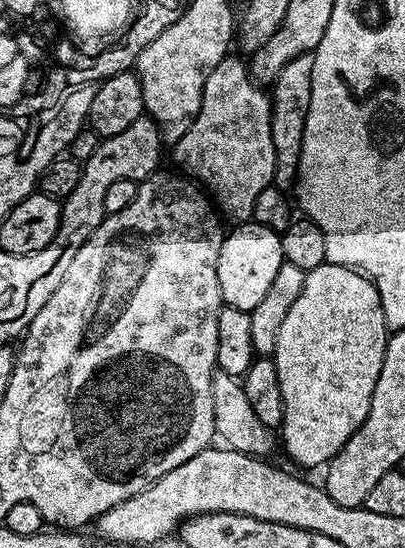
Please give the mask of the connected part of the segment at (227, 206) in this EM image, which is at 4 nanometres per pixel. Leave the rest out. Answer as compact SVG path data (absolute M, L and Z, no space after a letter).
M234 53L227 54L208 73L208 81L204 81L204 97L196 121L192 121L188 133L172 147L175 161L183 167L181 170L201 184L227 220L253 220L256 197L274 182L271 96L261 90L265 91L250 76L247 60Z

